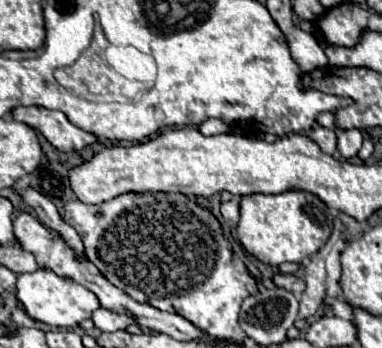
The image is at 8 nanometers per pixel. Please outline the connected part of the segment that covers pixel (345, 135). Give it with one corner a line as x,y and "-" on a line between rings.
356,128
354,130
342,130
342,132
338,132
338,150
340,150
340,154
344,158
358,156
362,140
364,140
364,136

